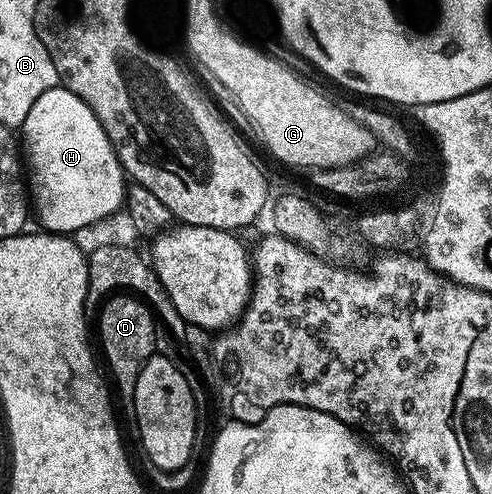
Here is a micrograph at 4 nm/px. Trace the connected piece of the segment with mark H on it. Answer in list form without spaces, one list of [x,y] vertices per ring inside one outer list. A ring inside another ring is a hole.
[[[65,85],[44,92],[28,108],[20,138],[28,163],[28,194],[43,231],[74,236],[77,230],[94,226],[123,209],[128,178],[122,162],[92,108]]]

